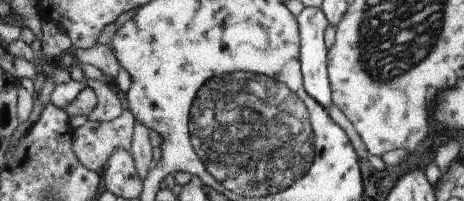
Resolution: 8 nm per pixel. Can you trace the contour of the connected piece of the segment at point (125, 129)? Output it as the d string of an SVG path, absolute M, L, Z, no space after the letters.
M126 109L116 121L88 121L74 131L74 151L92 171L104 171L116 149L134 149L136 115Z

